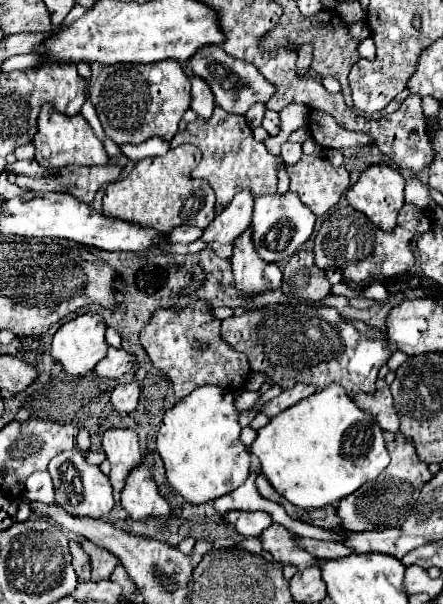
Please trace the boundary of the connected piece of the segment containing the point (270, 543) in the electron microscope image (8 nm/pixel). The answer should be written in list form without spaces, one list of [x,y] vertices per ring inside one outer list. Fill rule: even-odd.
[[[272,523],[268,529],[264,529],[258,539],[262,541],[262,549],[268,551],[282,565],[294,565],[294,567],[316,565],[316,557],[298,549],[294,545],[294,533],[278,523]]]

